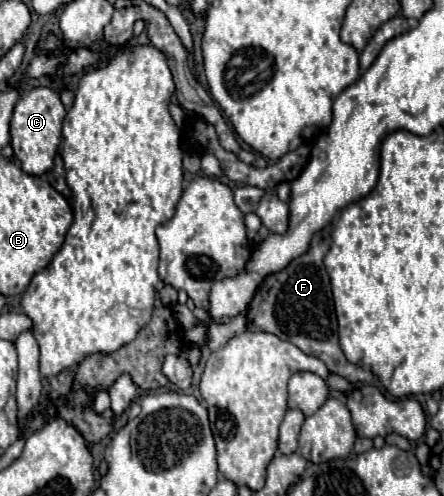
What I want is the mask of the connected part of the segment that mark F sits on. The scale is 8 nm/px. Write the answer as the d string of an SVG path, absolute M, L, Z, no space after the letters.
M314 235L306 253L292 259L282 271L268 275L248 307L246 327L250 331L268 331L284 341L294 343L306 355L322 359L330 373L336 373L350 383L368 381L370 375L362 367L352 365L344 357L338 343L338 323L334 313L330 277L324 267L326 251L328 247L324 245L324 239L320 235Z

